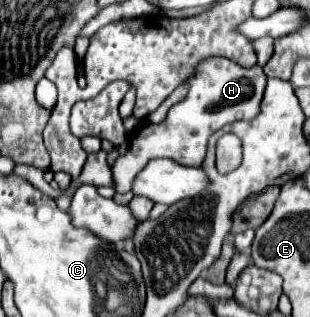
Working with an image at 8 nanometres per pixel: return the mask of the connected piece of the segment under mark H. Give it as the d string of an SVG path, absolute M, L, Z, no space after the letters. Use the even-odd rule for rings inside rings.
M211 57L203 61L195 77L187 81L189 95L181 103L173 105L161 123L143 125L129 137L129 151L111 165L113 189L117 193L131 191L133 179L139 173L139 169L143 169L147 161L155 157L167 157L187 167L199 167L203 163L207 139L211 133L239 119L249 121L259 113L265 81L267 77L259 65L245 69L223 57Z

